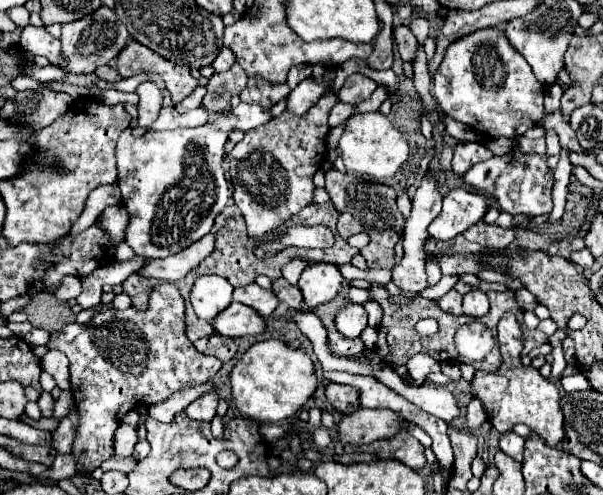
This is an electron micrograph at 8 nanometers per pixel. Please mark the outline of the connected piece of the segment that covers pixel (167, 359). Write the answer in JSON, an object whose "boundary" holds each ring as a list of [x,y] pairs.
{"boundary":[[[161,284],[153,290],[149,308],[145,312],[133,306],[127,310],[115,310],[111,304],[101,304],[101,310],[87,324],[73,322],[51,334],[45,346],[51,350],[61,350],[71,362],[71,392],[81,416],[81,424],[73,444],[73,452],[79,456],[79,472],[93,472],[101,466],[101,462],[113,456],[113,434],[119,426],[119,418],[123,418],[129,410],[159,404],[167,400],[173,392],[185,386],[203,384],[219,372],[221,362],[217,358],[197,352],[195,346],[187,340],[183,312],[185,306],[179,290],[173,284]]]}

